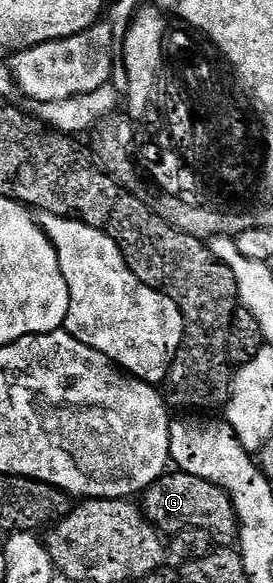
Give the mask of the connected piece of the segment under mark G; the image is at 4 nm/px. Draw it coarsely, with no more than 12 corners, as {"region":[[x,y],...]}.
{"region":[[180,471],[145,490],[139,505],[162,534],[206,530],[238,544],[233,501]]}

